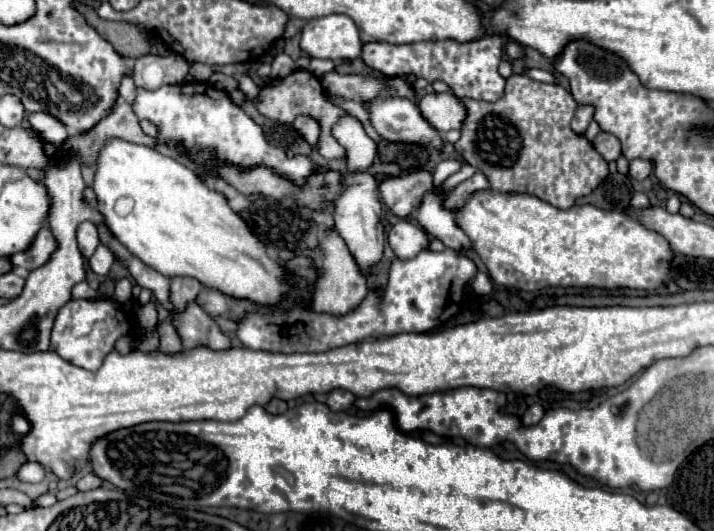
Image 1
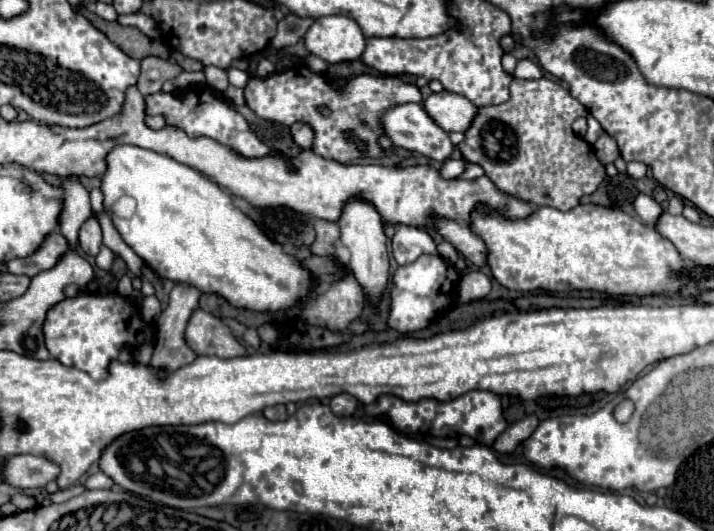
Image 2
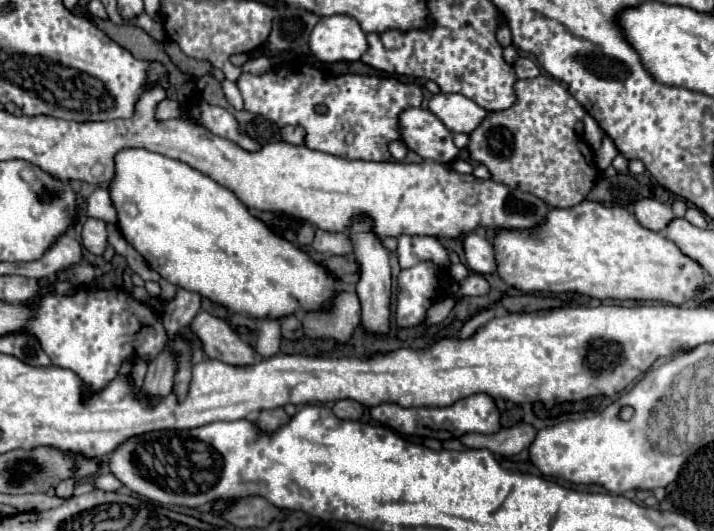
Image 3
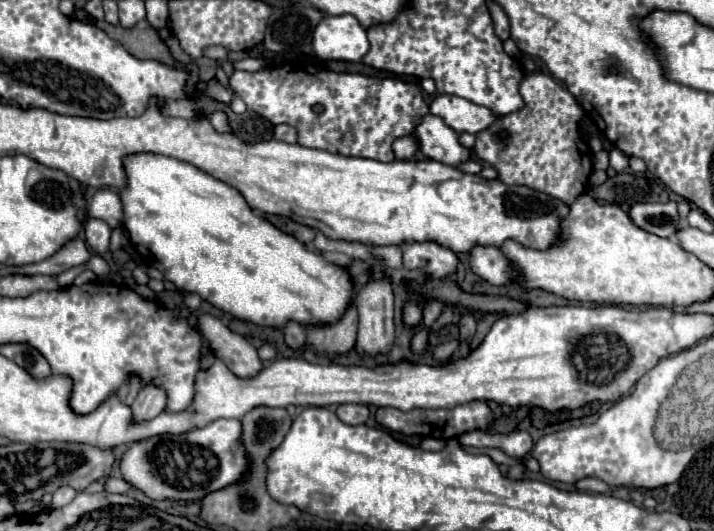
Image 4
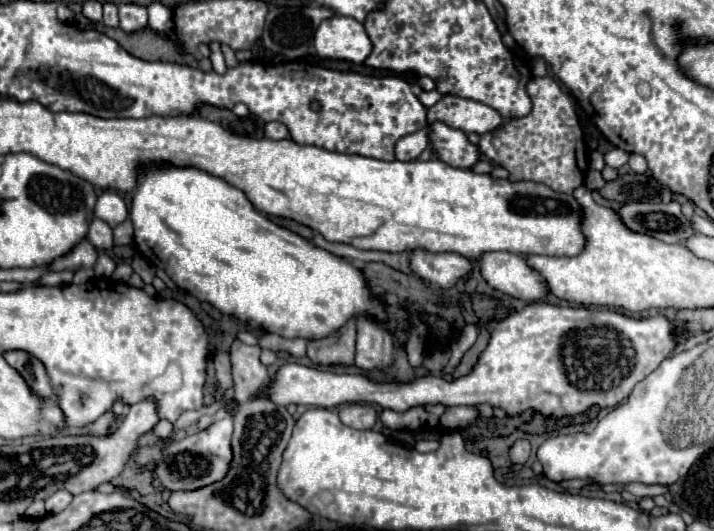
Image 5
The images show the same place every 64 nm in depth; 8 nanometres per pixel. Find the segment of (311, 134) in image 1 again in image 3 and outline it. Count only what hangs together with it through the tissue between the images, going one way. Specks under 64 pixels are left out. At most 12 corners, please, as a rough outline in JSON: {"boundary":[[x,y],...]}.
{"boundary":[[300,126],[280,128],[280,136],[290,144],[304,142]]}

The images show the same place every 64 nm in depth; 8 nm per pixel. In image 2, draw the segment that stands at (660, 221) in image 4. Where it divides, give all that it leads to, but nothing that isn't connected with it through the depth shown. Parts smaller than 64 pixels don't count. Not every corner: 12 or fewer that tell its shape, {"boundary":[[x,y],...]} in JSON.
{"boundary":[[646,194],[634,200],[636,214],[644,224],[654,226],[664,214],[654,198]]}

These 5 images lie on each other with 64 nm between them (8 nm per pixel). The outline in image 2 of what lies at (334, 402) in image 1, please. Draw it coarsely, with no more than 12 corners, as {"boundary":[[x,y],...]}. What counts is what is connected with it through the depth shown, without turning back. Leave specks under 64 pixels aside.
{"boundary":[[350,394],[330,400],[336,416],[352,416],[360,402]]}

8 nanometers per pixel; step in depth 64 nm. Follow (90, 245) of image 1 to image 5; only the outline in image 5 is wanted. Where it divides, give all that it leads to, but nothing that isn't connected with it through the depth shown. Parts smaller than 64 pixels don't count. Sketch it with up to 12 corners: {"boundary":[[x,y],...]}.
{"boundary":[[94,218],[88,240],[98,252],[112,250],[112,228]]}

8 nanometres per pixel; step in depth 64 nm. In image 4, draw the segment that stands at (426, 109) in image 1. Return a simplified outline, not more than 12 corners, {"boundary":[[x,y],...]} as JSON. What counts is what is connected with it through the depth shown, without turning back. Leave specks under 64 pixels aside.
{"boundary":[[436,96],[430,114],[478,134],[496,116],[460,96]]}

